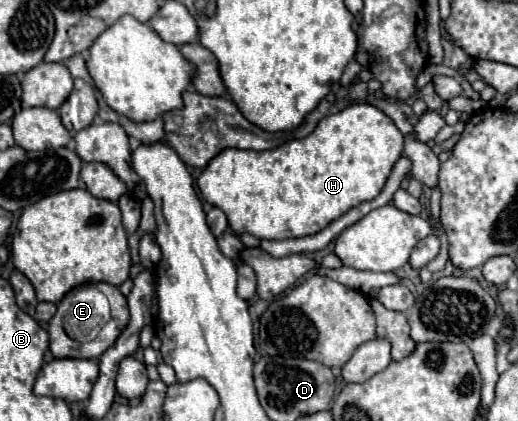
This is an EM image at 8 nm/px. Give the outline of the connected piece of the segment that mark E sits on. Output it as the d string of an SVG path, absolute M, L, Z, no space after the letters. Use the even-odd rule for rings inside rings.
M91 283L91 285L76 287L74 291L67 293L59 304L54 317L48 323L50 351L56 359L64 359L64 357L98 359L118 339L118 335L122 333L122 329L128 325L128 319L130 319L126 297L118 291L118 287L108 285L108 283ZM108 301L110 301L110 307L108 307ZM86 341L90 341L90 343L86 343Z

